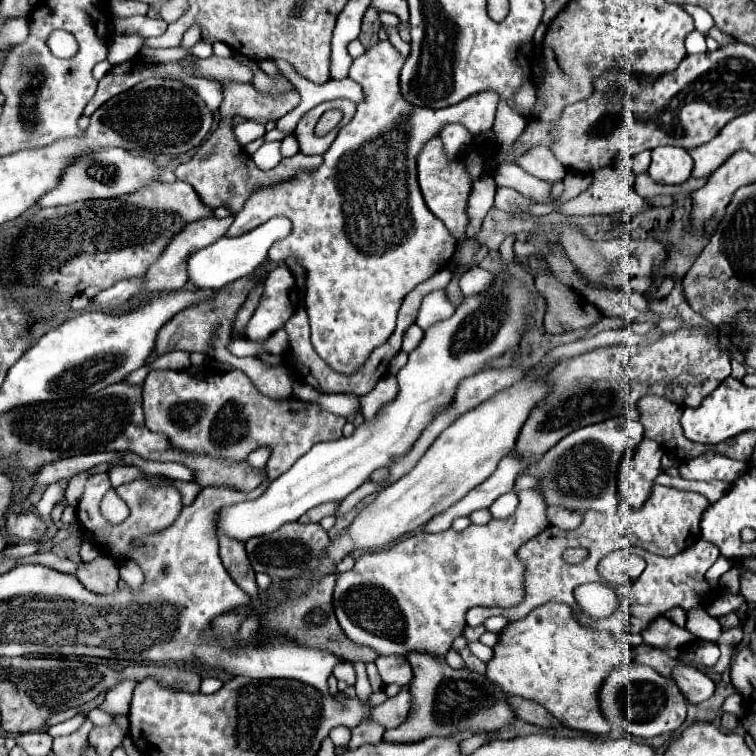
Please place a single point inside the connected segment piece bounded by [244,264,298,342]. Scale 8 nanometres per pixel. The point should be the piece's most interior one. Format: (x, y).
(280, 299)

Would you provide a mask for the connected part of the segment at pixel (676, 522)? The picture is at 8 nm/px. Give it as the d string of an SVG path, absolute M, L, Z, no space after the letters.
M654 486L654 490L650 492L650 498L646 500L646 506L642 506L640 512L650 512L650 520L646 522L646 542L648 544L646 550L658 550L658 554L662 556L674 556L678 552L682 552L686 546L690 546L692 542L696 542L700 538L700 518L702 512L706 510L708 500L698 494L698 492L688 492L688 490L676 490L676 488L666 488L666 486Z

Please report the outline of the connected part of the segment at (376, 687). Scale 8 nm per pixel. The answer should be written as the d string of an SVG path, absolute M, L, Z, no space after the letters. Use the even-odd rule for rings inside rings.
M374 662L366 664L366 672L370 681L373 692L377 692L383 689L384 684L378 673L377 667Z

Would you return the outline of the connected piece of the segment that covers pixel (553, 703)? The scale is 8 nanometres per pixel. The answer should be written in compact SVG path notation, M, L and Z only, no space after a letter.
M554 602L534 608L524 620L508 624L500 632L486 678L506 694L536 700L568 728L608 734L610 724L598 710L598 686L614 666L630 662L634 662L634 646L628 640L618 642L612 632L578 624L570 606Z

